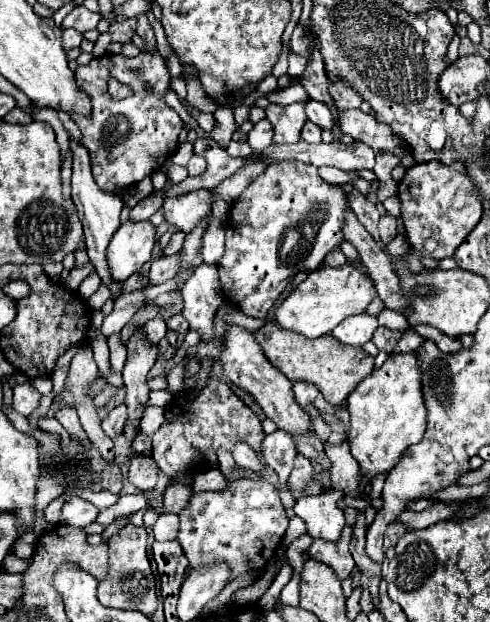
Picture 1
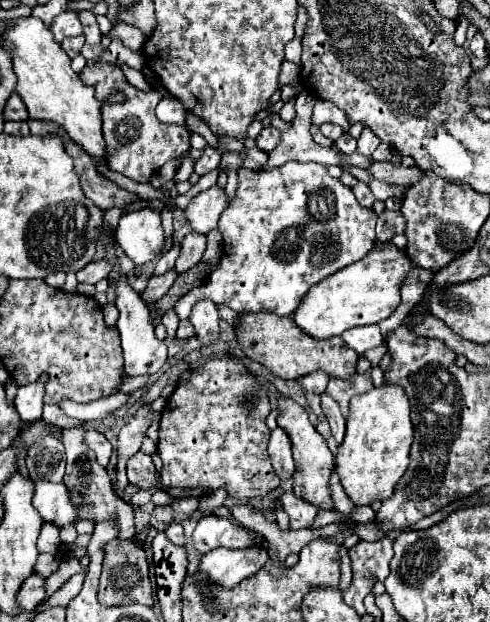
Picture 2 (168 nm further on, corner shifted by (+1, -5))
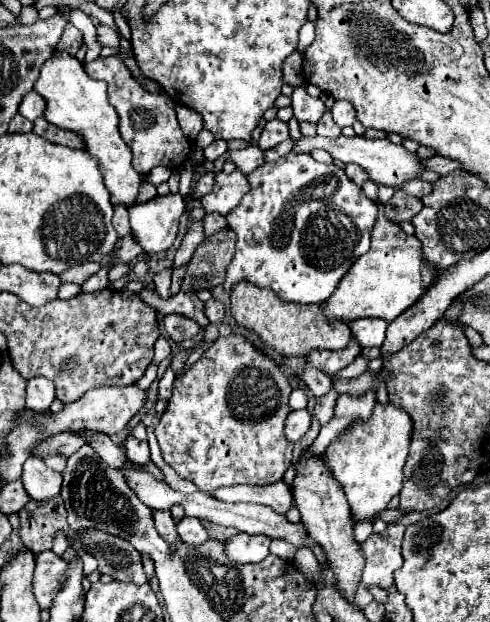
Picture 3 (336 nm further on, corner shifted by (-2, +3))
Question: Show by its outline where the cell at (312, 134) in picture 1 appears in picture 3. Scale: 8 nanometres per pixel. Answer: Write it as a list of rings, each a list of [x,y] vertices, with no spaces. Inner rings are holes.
[[[326,109],[326,113],[322,115],[322,119],[318,123],[318,135],[322,135],[322,137],[340,137],[340,127],[334,123],[330,109]]]

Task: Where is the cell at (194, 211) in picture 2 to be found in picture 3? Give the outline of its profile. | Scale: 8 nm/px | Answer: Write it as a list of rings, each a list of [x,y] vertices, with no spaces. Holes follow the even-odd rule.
[[[234,171],[234,173],[218,173],[216,175],[216,183],[212,193],[204,195],[200,199],[200,203],[204,205],[206,213],[220,213],[226,215],[228,211],[232,211],[240,199],[250,191],[250,183],[246,179],[246,175],[242,171]]]

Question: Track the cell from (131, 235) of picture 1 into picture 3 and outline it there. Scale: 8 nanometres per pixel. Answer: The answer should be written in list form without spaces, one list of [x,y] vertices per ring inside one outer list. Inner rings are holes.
[[[180,193],[156,195],[146,203],[134,203],[130,211],[132,235],[146,253],[166,251],[178,233],[178,221],[184,213],[184,197]]]

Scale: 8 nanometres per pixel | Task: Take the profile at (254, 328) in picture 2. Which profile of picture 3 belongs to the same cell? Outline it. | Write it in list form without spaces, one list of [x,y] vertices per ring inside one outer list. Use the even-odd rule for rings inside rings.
[[[240,281],[232,287],[230,301],[236,323],[248,331],[254,331],[266,345],[282,355],[308,355],[312,349],[338,351],[348,345],[350,327],[344,321],[328,319],[324,315],[324,305],[284,303],[272,289],[260,289],[248,281]]]

